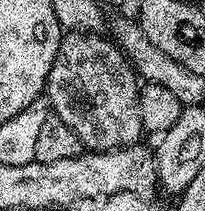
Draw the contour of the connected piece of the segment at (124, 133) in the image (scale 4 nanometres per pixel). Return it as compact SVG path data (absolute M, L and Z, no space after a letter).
M67 31L60 39L58 56L47 77L45 95L53 115L73 129L87 151L117 150L137 145L144 134L141 122L140 78L122 48L105 35L89 31Z

